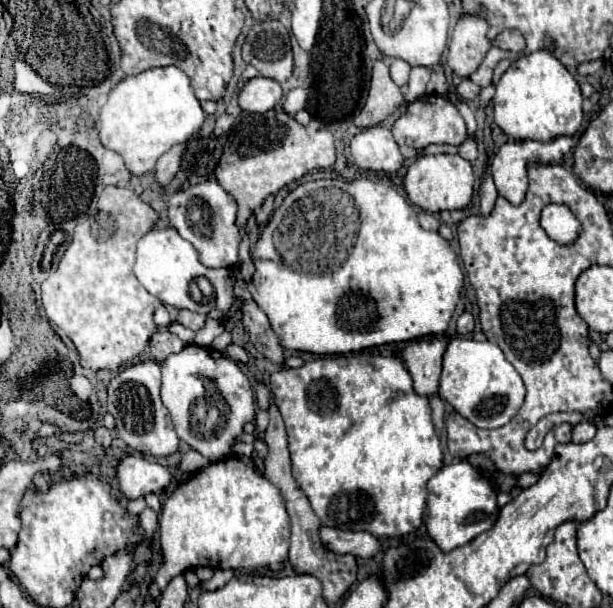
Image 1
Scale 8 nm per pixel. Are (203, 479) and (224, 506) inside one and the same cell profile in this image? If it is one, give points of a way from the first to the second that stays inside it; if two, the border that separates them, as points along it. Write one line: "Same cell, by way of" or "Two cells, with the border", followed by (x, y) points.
Same cell, by way of (210, 490), (222, 502)

